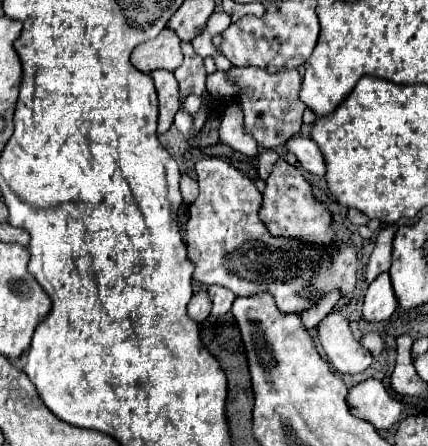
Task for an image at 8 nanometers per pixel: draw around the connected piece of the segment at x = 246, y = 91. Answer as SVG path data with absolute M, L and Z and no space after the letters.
M231 67L229 71L225 71L225 75L239 89L237 95L233 95L233 103L243 111L243 129L257 141L261 149L275 151L287 139L299 133L303 125L301 115L305 105L299 99L301 75L297 69L271 75L267 71L261 71L259 67Z

